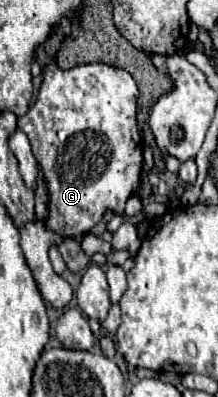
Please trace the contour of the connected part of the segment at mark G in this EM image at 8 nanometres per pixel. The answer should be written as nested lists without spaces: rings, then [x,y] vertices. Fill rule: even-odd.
[[[51,63],[45,69],[37,101],[29,107],[27,115],[17,119],[17,129],[29,137],[33,155],[41,165],[49,193],[49,213],[45,217],[45,225],[53,233],[61,237],[81,237],[89,233],[103,217],[105,209],[121,213],[127,199],[137,189],[143,165],[141,135],[135,121],[137,97],[139,89],[131,73],[111,65],[95,63],[63,71]]]

